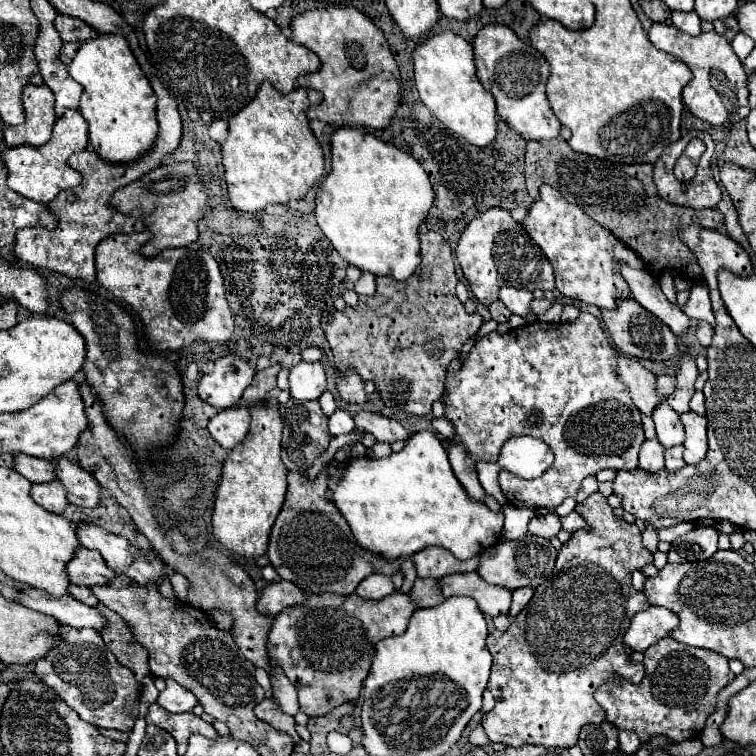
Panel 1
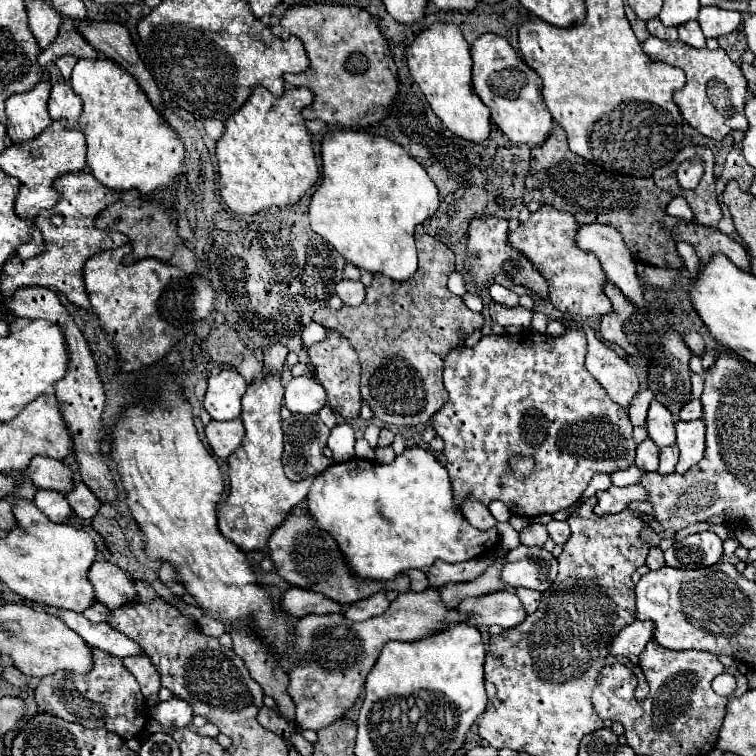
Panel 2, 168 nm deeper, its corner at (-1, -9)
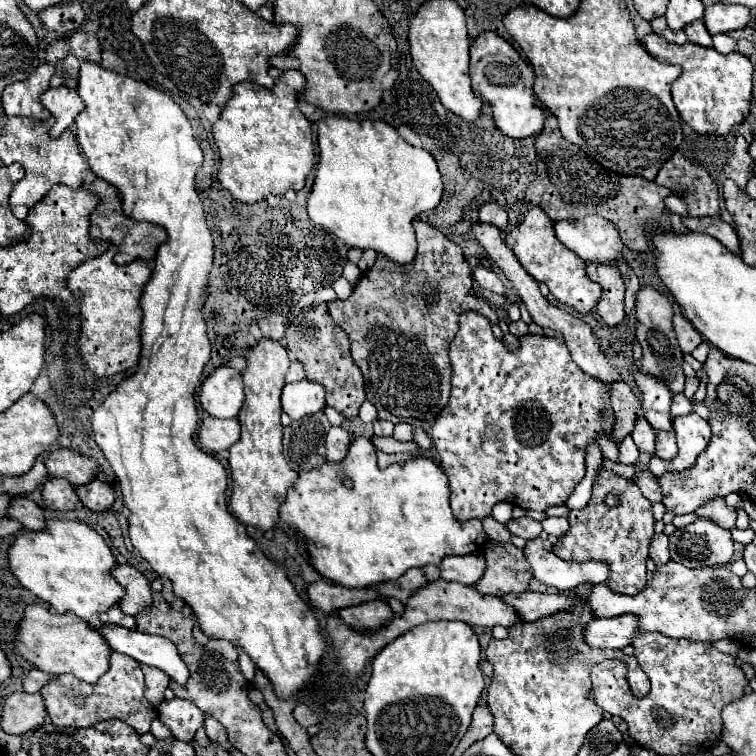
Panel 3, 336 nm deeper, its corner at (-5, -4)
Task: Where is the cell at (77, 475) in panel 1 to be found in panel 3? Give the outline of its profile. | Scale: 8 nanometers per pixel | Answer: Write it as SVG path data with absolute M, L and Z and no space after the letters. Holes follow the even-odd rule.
M100 479L76 487L76 493L90 511L106 511L114 503L114 489Z

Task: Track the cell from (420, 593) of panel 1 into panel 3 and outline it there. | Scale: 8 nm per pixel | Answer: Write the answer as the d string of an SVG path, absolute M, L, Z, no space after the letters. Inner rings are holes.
M494 543L486 545L486 573L476 585L480 593L488 595L506 595L506 593L524 593L530 591L532 573L528 561L524 561L524 551L512 543Z

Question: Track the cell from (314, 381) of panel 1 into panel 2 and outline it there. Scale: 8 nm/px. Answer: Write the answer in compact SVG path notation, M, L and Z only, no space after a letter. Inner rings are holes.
M296 376L286 384L284 406L296 414L316 414L326 404L326 392L314 376Z

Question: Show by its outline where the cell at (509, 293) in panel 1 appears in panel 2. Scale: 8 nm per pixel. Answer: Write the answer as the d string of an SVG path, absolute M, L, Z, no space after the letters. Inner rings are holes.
M492 284L490 288L488 288L488 292L490 292L490 296L492 296L492 300L494 302L498 302L498 304L502 304L502 306L508 306L508 308L514 308L514 306L518 306L518 294L514 294L512 290L508 290L508 288L504 288L504 286L500 286L500 284Z

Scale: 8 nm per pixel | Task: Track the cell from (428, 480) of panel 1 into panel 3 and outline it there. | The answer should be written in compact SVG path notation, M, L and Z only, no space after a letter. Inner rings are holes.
M358 435L350 441L346 459L340 465L324 463L318 469L300 473L288 489L286 501L280 505L280 521L276 529L302 537L308 549L310 565L328 581L344 587L372 587L386 581L396 581L412 567L440 565L446 555L468 555L478 551L486 535L480 519L458 521L450 511L450 489L442 467L432 459L416 457L402 465L394 463L388 469L378 469L376 453L370 439ZM334 467L342 467L344 475L352 479L352 487L344 487L334 479Z

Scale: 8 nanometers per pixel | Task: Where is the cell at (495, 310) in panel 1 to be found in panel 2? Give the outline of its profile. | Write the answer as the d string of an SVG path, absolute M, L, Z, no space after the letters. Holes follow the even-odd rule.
M496 302L490 304L490 318L492 318L492 322L496 322L500 326L520 326L520 328L528 330L532 324L532 316L534 316L534 310L528 310L522 306L506 308Z

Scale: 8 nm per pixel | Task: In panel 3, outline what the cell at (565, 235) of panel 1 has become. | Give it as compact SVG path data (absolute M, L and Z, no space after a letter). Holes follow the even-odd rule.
M532 207L524 221L514 227L512 231L506 233L506 245L512 249L512 253L516 255L516 259L520 261L520 265L538 281L538 283L546 283L550 293L564 305L572 307L578 313L588 313L596 307L596 303L600 301L602 289L600 285L596 285L594 281L590 281L586 277L584 271L584 261L580 257L576 257L576 253L564 249L564 245L556 239L554 229L552 229L552 221L548 219L548 215L538 209Z

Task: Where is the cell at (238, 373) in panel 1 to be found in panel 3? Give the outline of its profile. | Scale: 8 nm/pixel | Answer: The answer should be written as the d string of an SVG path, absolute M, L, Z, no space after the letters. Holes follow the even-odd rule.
M218 367L200 385L200 405L212 417L218 419L238 417L242 403L244 403L244 389L238 369Z

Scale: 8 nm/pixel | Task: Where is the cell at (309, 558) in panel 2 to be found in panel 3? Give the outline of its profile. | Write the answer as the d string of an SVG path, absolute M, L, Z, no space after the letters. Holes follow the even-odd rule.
M408 569L398 581L382 583L378 589L380 589L382 597L396 597L398 601L402 601L406 605L408 597L412 593L416 593L418 589L422 589L424 585L428 585L428 579L424 577L422 569Z

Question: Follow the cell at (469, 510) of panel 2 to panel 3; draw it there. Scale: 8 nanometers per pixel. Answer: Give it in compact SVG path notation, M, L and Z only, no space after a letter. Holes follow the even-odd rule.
M492 517L482 519L482 523L484 523L486 535L488 535L492 541L496 541L496 543L510 543L510 531L506 529L506 525L500 525L500 523L494 521Z

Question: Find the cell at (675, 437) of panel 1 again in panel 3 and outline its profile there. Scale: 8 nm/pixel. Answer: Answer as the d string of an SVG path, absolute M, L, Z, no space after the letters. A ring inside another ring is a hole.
M630 365L628 369L634 375L634 381L638 385L638 391L642 397L642 411L644 411L644 417L648 419L648 423L656 431L670 431L672 429L672 419L670 419L672 393L670 393L670 389L658 377L652 377L652 375L640 371L636 365Z

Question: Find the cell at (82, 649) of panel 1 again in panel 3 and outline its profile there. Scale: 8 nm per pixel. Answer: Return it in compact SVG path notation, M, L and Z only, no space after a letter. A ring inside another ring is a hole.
M112 653L110 669L98 679L98 683L88 685L72 675L60 675L48 685L44 685L42 695L46 699L46 709L54 725L58 727L92 727L98 721L120 719L136 729L138 735L150 731L150 723L158 717L156 709L144 699L144 673L140 663L128 655Z

